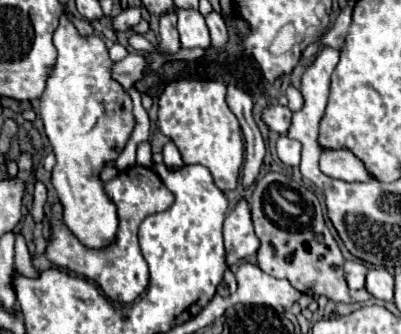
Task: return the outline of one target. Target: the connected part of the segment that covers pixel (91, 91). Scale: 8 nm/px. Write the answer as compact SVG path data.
M62 16L54 32L54 46L58 50L58 60L40 96L40 116L56 154L52 184L58 192L68 230L86 248L102 250L116 242L118 212L116 204L104 192L100 172L108 162L120 156L136 126L132 98L112 80L114 62L108 56L104 40L98 36L80 36L72 22Z

